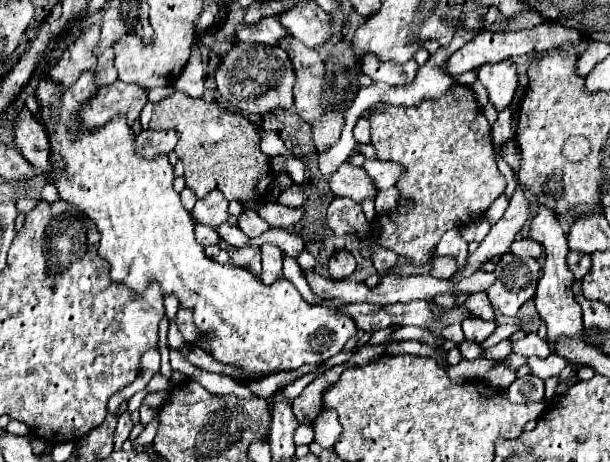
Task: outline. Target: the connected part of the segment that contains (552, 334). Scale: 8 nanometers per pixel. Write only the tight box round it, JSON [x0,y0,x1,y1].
[529,207,583,351]

